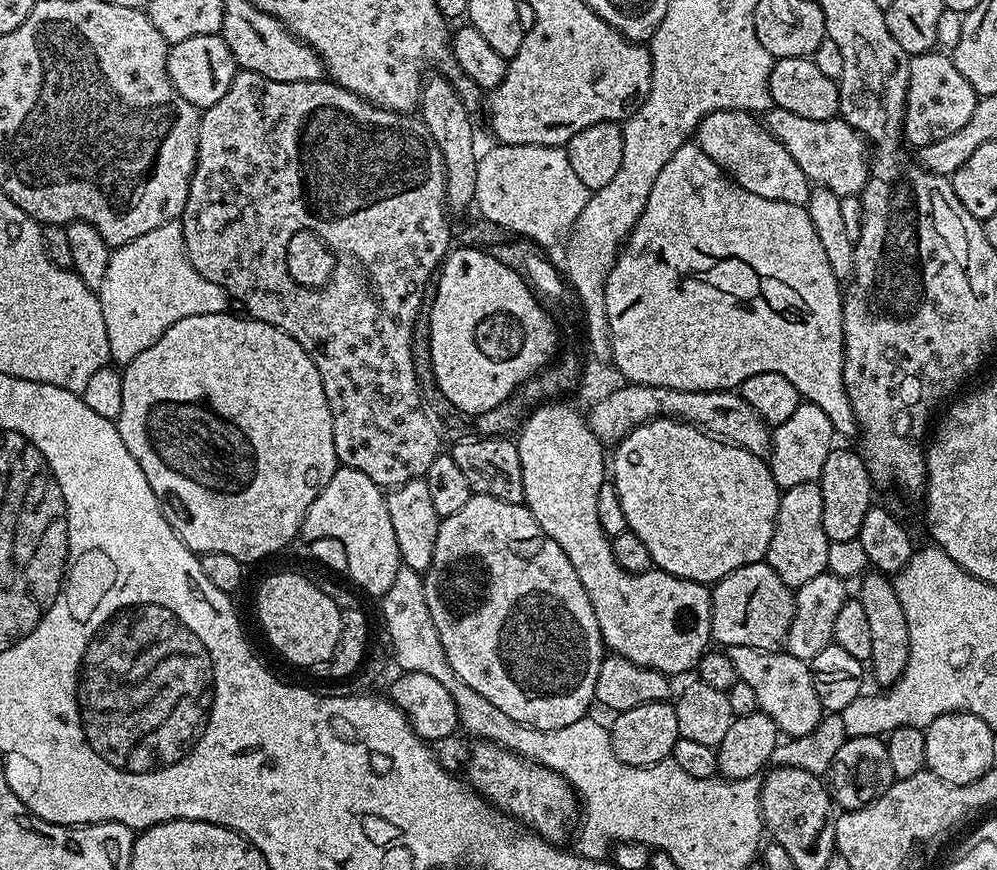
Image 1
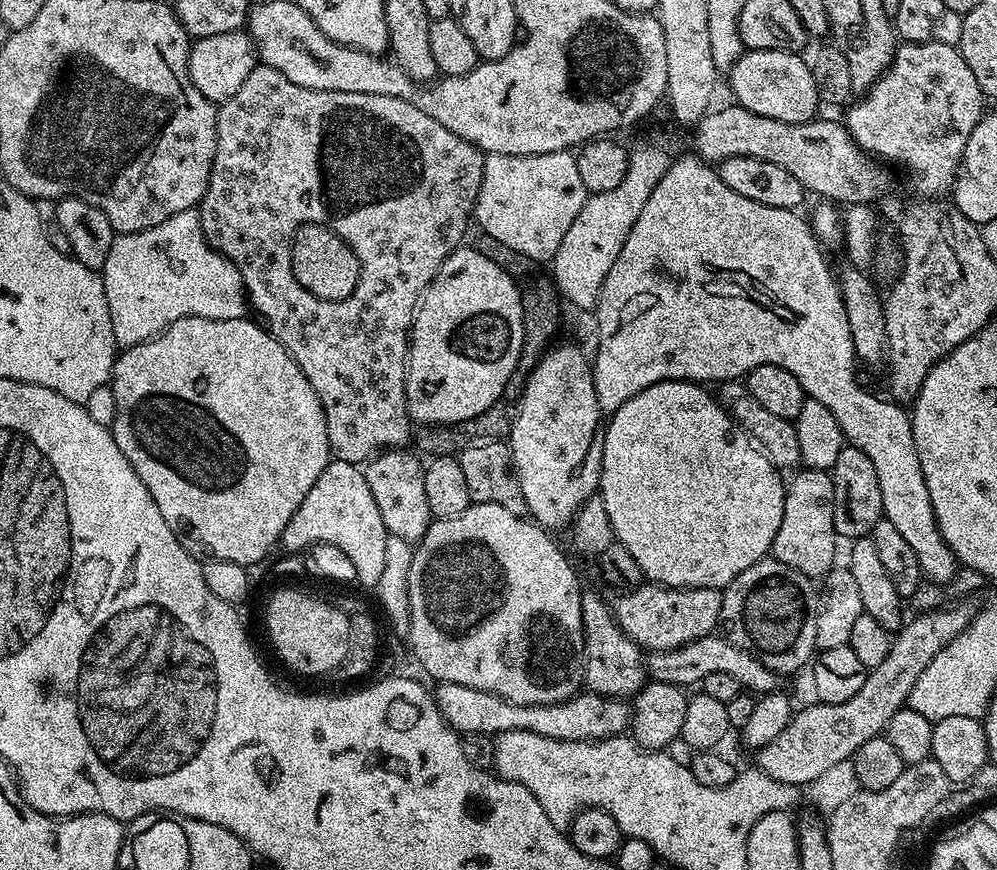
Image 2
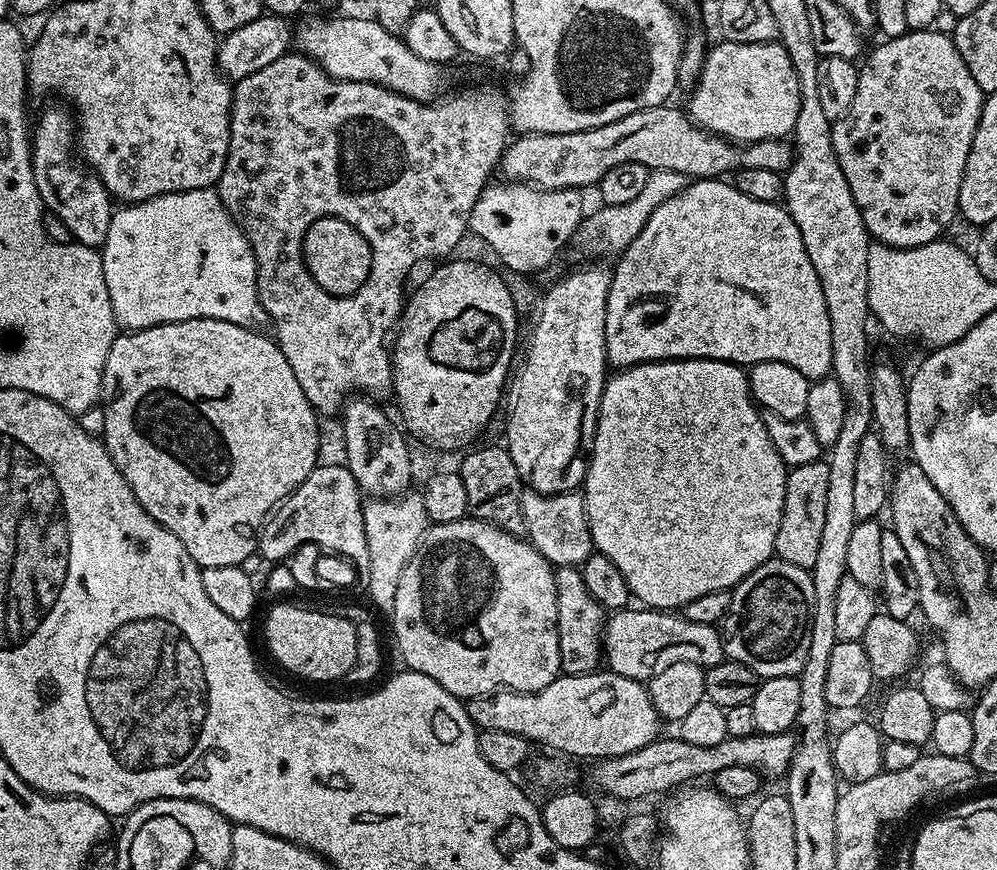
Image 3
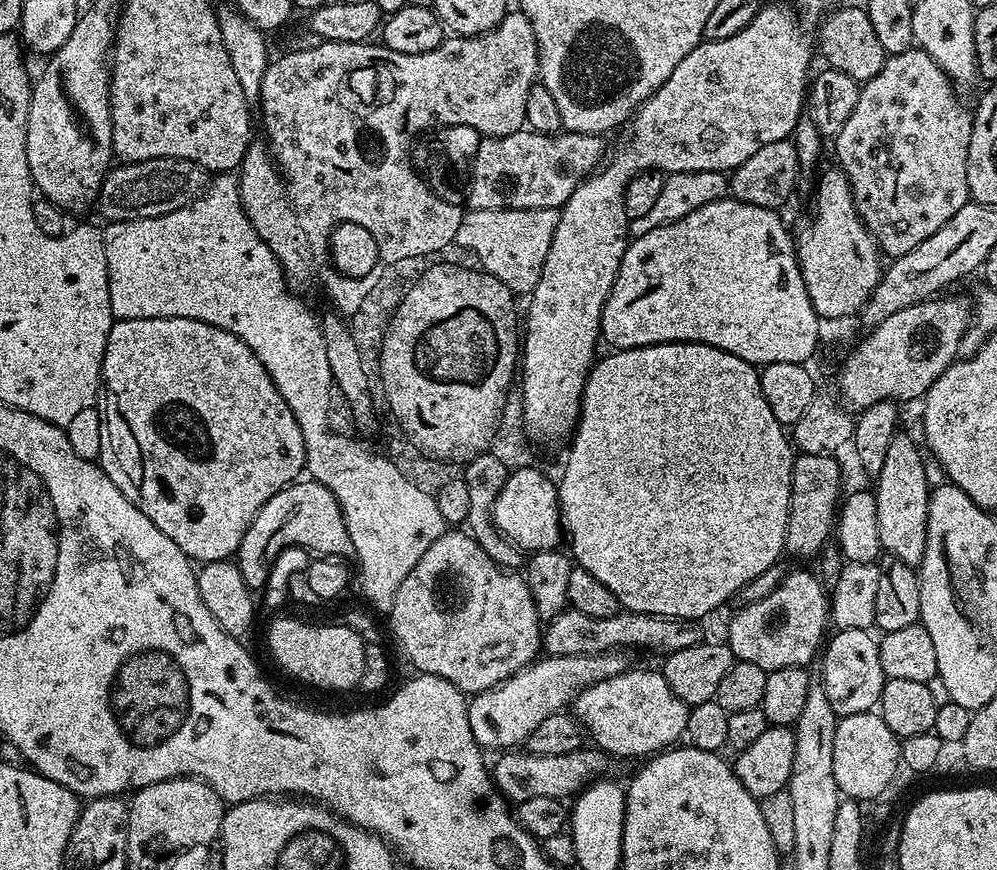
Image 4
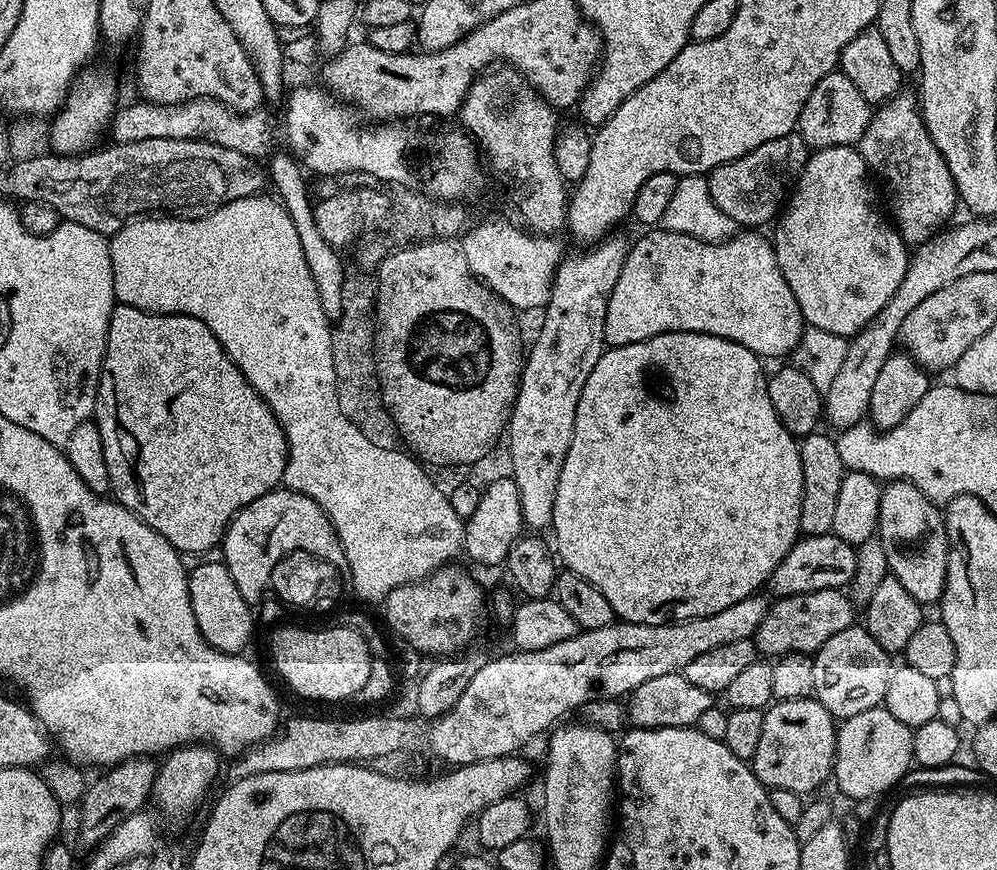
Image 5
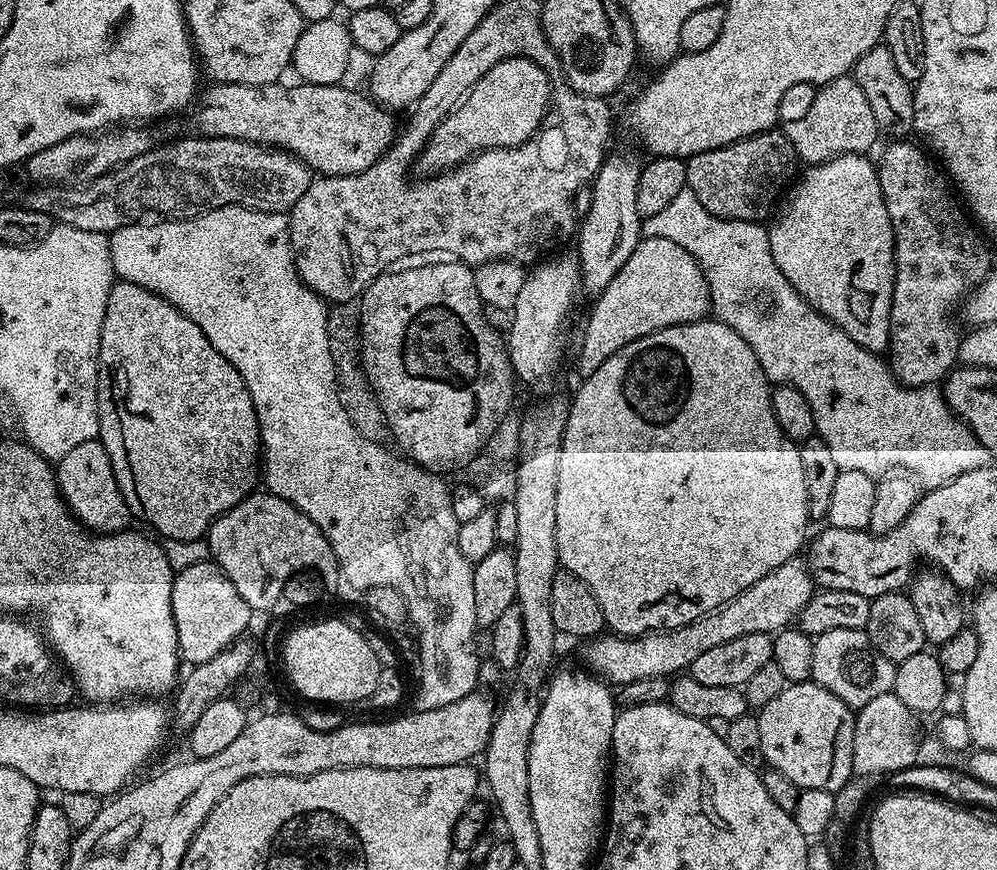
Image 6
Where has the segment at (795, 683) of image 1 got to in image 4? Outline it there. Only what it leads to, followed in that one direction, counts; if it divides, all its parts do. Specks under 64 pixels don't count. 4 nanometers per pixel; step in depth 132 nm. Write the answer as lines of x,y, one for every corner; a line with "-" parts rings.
570,606
565,608
562,614
552,617
542,628
542,648
549,656
589,656
599,652
610,652
613,650
625,650
624,648
649,648
652,652
667,654
677,652
686,646
694,646
701,643
699,623
690,620
672,620
669,616
647,616
641,612
630,612
621,610
610,618
586,618
578,610

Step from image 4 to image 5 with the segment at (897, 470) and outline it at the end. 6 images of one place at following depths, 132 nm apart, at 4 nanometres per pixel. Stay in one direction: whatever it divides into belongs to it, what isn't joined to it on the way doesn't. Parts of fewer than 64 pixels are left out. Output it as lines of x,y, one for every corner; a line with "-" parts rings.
894,480
883,485
878,539
886,550
890,575
906,586
910,598
922,606
939,605
946,586
948,565
948,535
944,529
944,518
941,509
909,480

